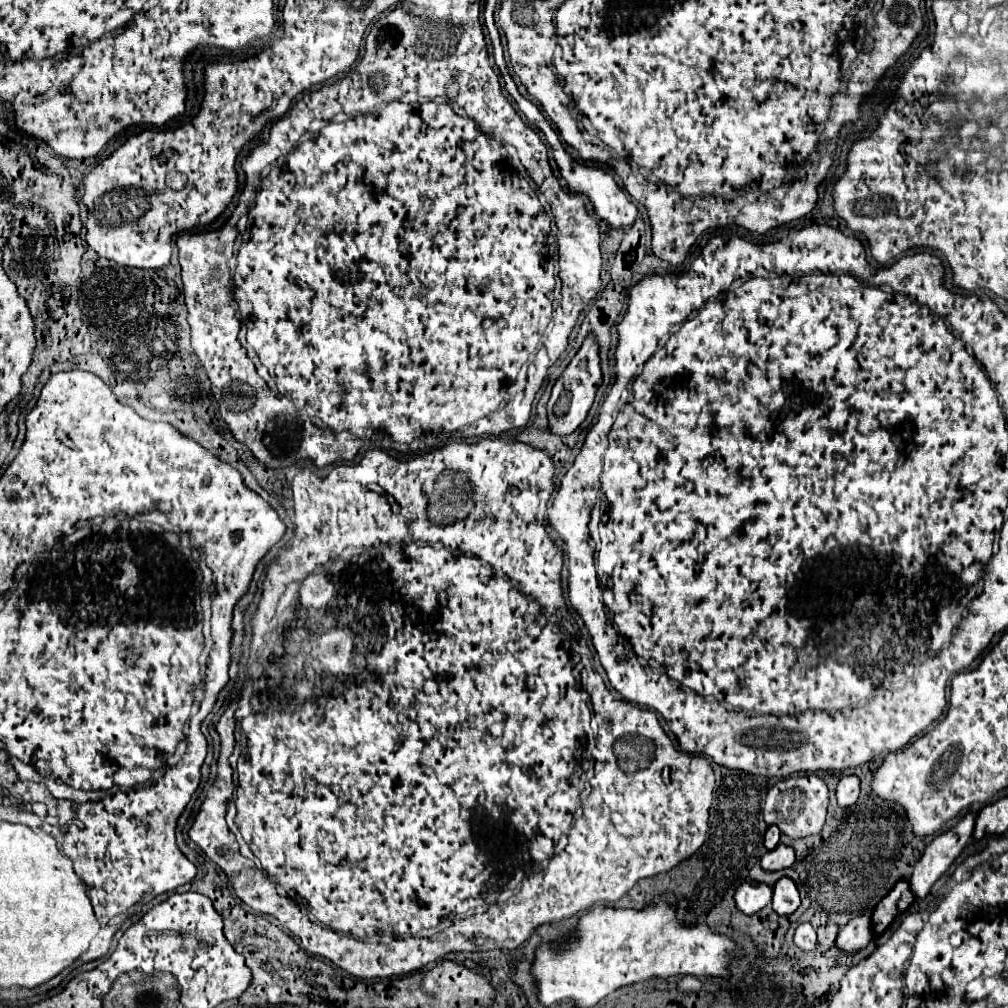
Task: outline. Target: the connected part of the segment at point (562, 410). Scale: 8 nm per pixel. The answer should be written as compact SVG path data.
M590 336L584 340L582 348L576 352L568 368L562 372L562 376L556 380L552 388L552 396L548 400L548 428L556 436L568 436L572 434L588 416L588 410L594 402L596 390L602 384L602 370L600 370L600 358L598 358L598 344Z

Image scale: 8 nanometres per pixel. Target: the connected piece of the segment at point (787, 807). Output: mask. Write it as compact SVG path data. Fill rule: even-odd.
M802 776L802 778L786 778L774 784L768 790L764 804L764 822L768 826L778 826L782 834L790 838L806 838L812 834L820 834L828 808L828 788L818 776Z

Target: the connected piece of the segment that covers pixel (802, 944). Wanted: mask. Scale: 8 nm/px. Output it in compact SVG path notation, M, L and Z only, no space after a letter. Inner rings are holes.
M800 924L796 928L796 934L794 934L794 944L800 950L804 950L804 952L814 950L814 946L816 946L816 932L814 932L814 928L810 924Z

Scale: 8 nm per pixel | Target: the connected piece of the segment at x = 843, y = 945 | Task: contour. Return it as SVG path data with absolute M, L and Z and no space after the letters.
M870 914L850 920L836 936L836 950L842 954L858 954L872 940Z

